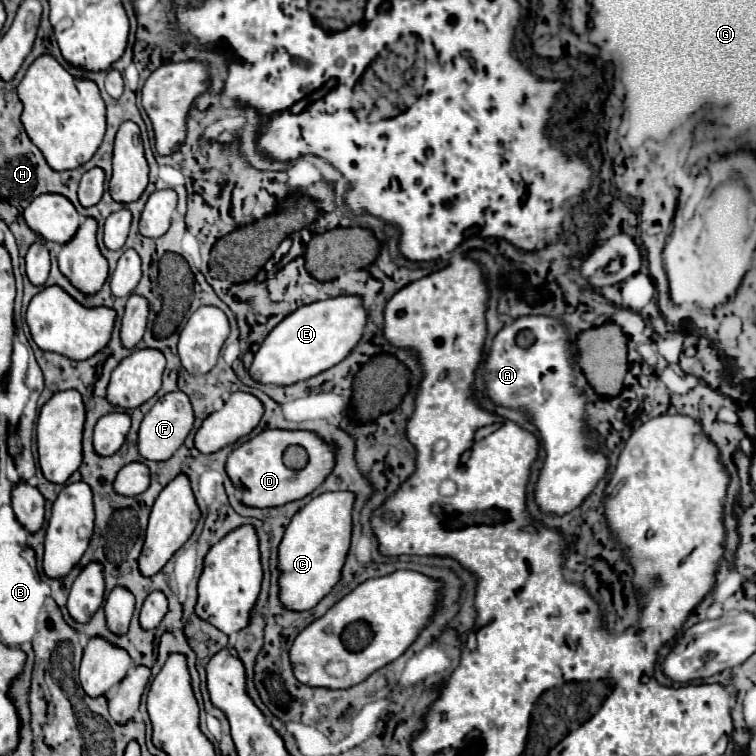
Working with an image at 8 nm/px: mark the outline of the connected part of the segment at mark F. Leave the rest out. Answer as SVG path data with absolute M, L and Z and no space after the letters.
M180 390L170 392L162 400L158 400L144 416L138 430L138 450L146 460L158 460L158 462L168 460L184 444L192 428L194 428L194 410L190 398Z

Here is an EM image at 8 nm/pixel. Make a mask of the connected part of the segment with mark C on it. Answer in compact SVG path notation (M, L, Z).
M326 492L312 498L302 510L294 514L278 548L280 600L286 608L314 608L342 578L342 568L350 550L354 502L354 492Z

